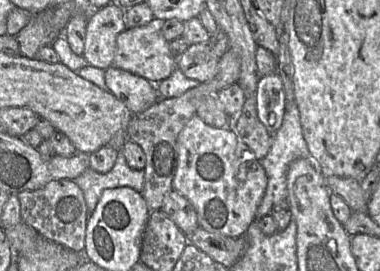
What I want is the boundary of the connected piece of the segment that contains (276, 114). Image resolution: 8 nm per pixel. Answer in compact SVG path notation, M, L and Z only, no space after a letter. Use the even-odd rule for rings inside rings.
M279 74L260 76L256 89L257 115L270 134L281 126L285 112L286 97Z

